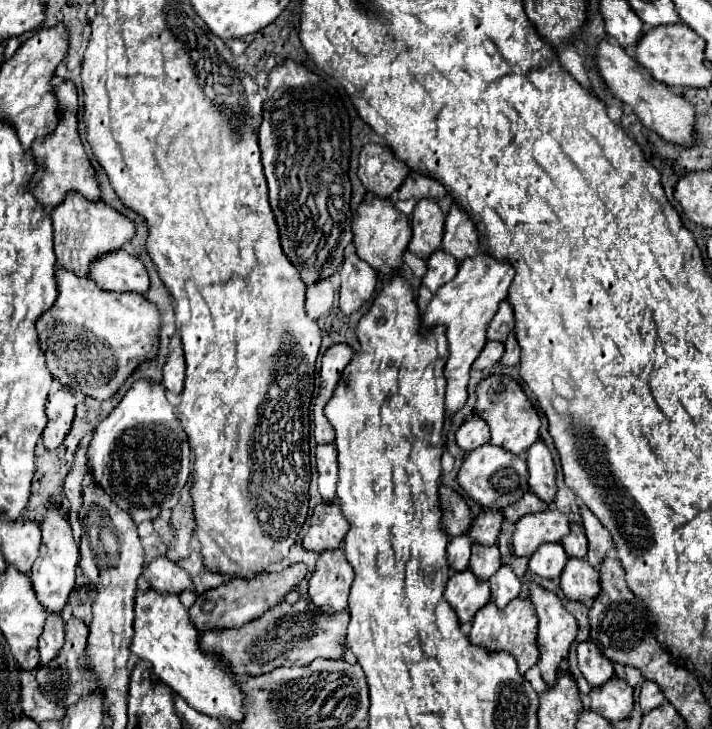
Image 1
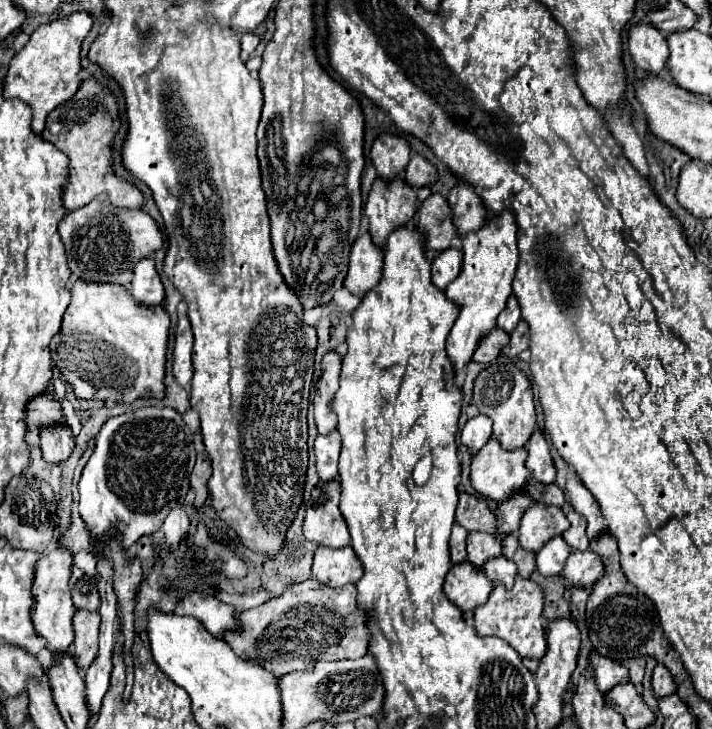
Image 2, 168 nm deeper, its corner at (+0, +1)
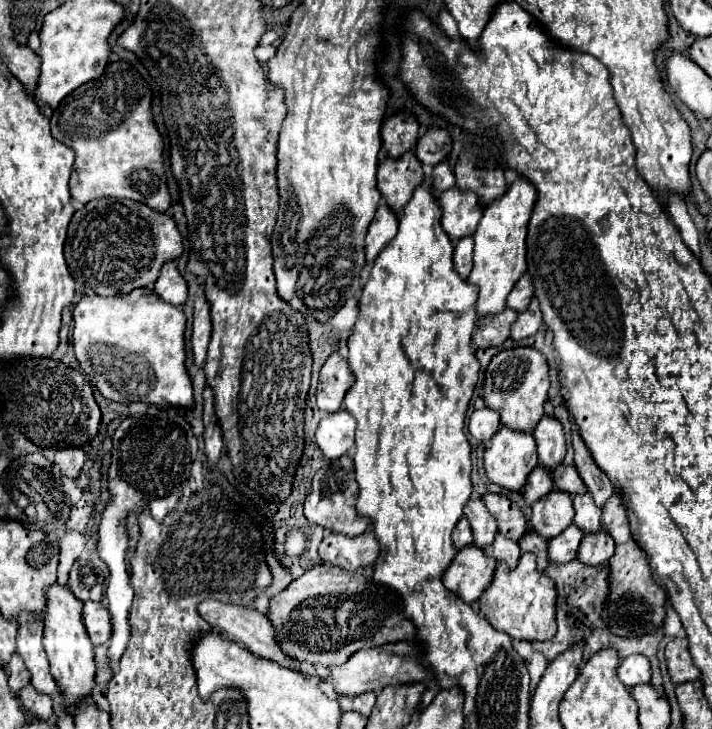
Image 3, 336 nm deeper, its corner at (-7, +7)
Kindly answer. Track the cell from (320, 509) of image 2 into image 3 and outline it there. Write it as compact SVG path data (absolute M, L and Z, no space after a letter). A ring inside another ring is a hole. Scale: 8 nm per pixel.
M343 455L341 459L327 463L325 467L321 467L315 473L311 493L305 499L305 517L311 523L315 523L331 533L343 533L343 535L357 537L367 531L369 519L357 515L355 499L357 499L357 483L355 483L355 475L353 475L353 461L351 461L351 457Z

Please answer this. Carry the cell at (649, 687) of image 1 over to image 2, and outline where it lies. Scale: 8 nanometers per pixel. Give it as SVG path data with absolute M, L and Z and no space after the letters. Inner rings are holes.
M660 663L656 665L654 675L652 675L652 687L654 687L654 695L656 695L656 697L664 697L664 695L676 691L674 677L672 677L670 671L668 671L664 665L660 665Z

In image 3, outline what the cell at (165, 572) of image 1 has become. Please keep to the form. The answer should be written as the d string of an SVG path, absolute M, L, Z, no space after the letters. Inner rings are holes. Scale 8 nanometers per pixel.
M203 601L199 607L197 607L197 613L213 627L213 629L219 629L225 637L229 637L231 641L239 643L241 647L253 651L253 655L259 655L259 657L265 657L265 659L273 659L285 667L291 665L291 659L279 649L279 645L275 643L275 635L273 635L273 625L269 623L269 619L255 611L255 609L249 609L249 607L241 607L241 605L227 605L227 603L221 603L221 601Z

